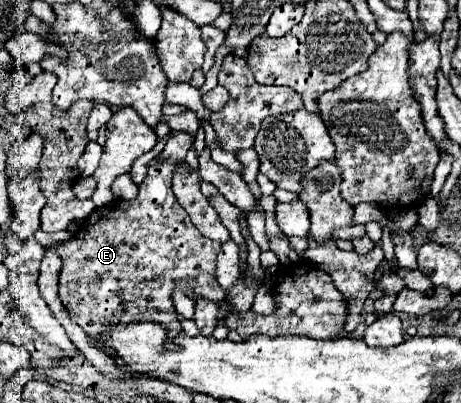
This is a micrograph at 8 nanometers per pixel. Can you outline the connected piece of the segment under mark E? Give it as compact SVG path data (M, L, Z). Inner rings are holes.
M172 131L162 153L148 167L148 177L138 189L138 197L132 201L116 201L116 207L104 207L104 217L100 221L84 223L70 241L62 243L56 251L62 259L60 271L60 301L68 309L72 321L76 321L90 339L98 339L104 331L102 321L112 319L116 323L132 323L132 321L156 321L168 329L168 337L174 339L182 327L176 319L176 311L172 305L172 291L194 289L198 299L221 301L225 290L216 283L216 257L220 253L220 243L206 239L192 225L188 213L180 207L172 193L172 177L176 165L184 163L186 153L194 143L194 135L184 131Z

